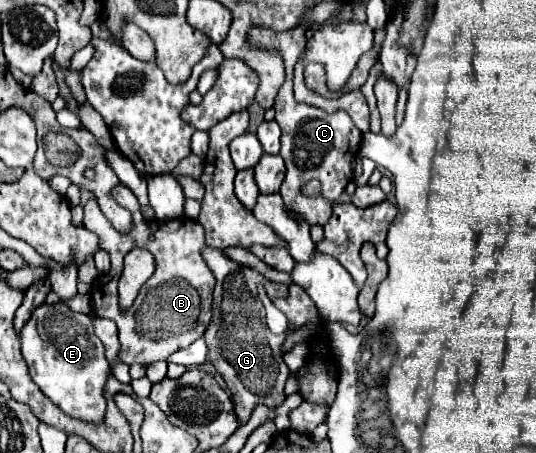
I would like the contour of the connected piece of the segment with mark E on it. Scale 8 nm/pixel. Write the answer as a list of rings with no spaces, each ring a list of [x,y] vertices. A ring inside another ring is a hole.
[[[42,303],[32,311],[28,323],[24,323],[20,341],[32,381],[54,405],[82,421],[100,421],[104,417],[106,401],[102,391],[110,365],[88,315],[72,313],[66,303]]]

